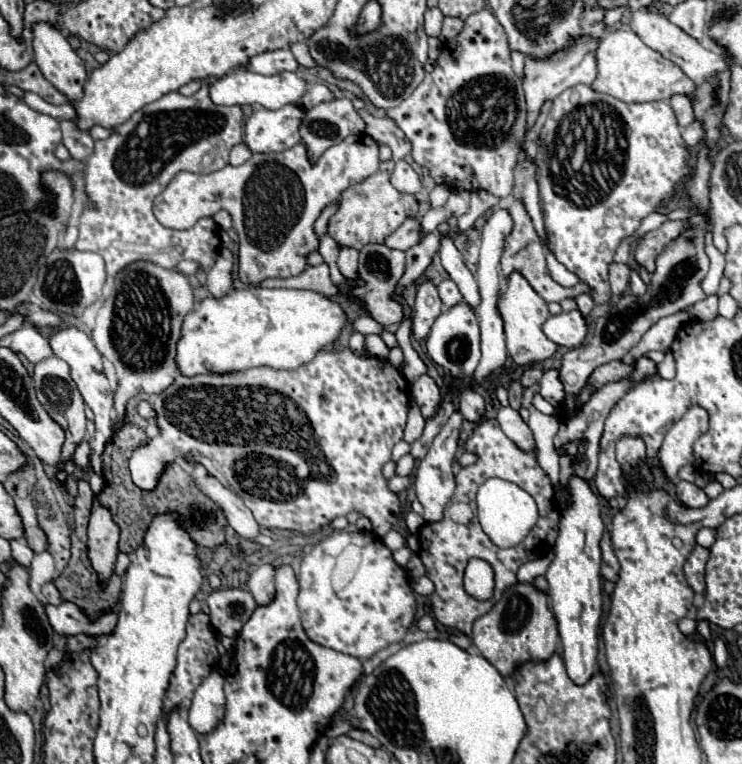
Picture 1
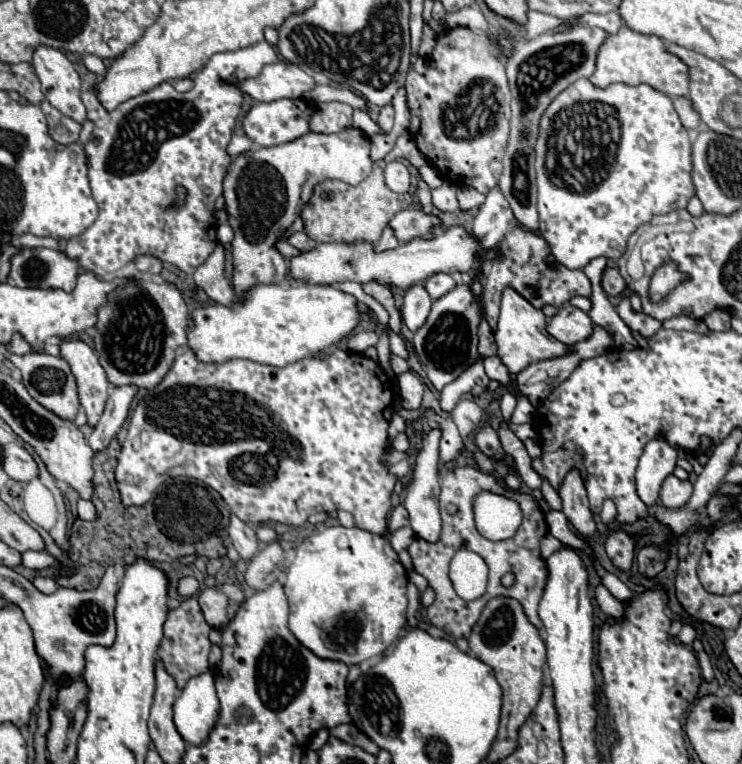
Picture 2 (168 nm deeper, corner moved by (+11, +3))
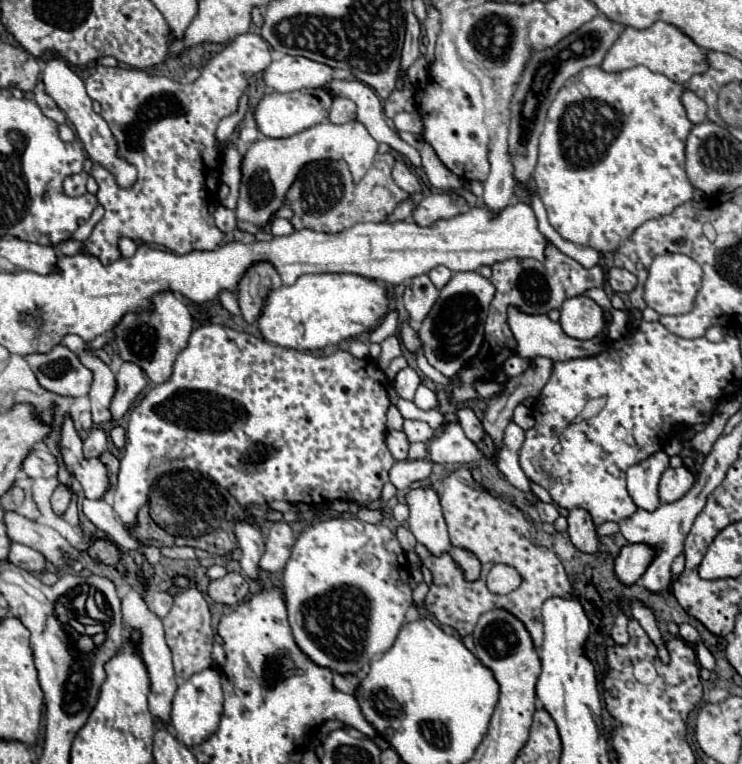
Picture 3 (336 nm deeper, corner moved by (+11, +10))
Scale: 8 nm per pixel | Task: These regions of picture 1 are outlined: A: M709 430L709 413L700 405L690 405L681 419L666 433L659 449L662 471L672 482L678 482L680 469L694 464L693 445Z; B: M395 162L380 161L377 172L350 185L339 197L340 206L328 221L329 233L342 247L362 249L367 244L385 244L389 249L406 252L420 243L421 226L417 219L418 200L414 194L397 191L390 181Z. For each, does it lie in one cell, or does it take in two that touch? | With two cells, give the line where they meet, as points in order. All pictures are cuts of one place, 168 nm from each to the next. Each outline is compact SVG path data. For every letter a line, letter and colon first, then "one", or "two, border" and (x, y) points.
A: one
B: two, border (416, 217), (405, 219), (383, 241), (384, 243)

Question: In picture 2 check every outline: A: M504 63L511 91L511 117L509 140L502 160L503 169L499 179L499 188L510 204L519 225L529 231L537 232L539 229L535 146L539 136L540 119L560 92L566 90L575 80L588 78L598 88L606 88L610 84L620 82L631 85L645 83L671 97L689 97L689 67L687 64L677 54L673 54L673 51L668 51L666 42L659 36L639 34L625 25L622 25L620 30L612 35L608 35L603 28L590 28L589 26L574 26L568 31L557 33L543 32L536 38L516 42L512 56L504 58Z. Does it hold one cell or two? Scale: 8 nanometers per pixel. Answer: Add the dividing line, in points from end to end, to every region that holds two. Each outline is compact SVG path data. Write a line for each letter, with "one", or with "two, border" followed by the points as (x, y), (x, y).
A: two, border (609, 35), (597, 52), (594, 70), (588, 78)

